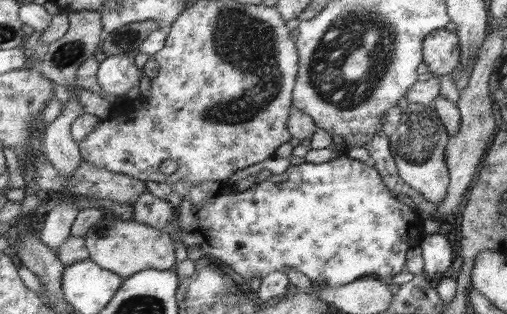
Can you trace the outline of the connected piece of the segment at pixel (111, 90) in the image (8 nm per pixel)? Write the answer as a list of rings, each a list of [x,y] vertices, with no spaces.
[[[133,54],[107,55],[101,62],[98,71],[98,81],[106,94],[125,99],[130,89],[140,83],[142,69],[136,66],[136,57]]]

